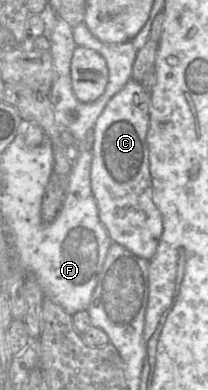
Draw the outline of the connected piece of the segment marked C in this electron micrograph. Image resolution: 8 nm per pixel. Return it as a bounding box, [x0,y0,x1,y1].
[91,80,163,261]

